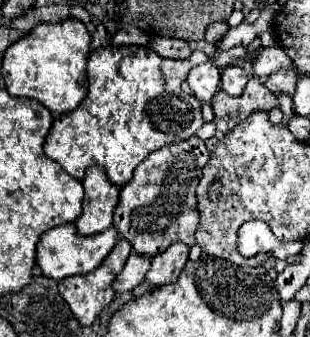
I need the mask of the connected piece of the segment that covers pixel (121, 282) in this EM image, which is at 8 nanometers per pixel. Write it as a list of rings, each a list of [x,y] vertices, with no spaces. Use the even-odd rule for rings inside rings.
[[[131,252],[129,254],[129,260],[127,264],[123,266],[123,270],[115,276],[113,280],[113,290],[115,292],[127,292],[127,290],[133,290],[135,286],[139,286],[143,280],[145,280],[145,274],[149,270],[149,258],[145,256],[139,256],[137,252]]]

